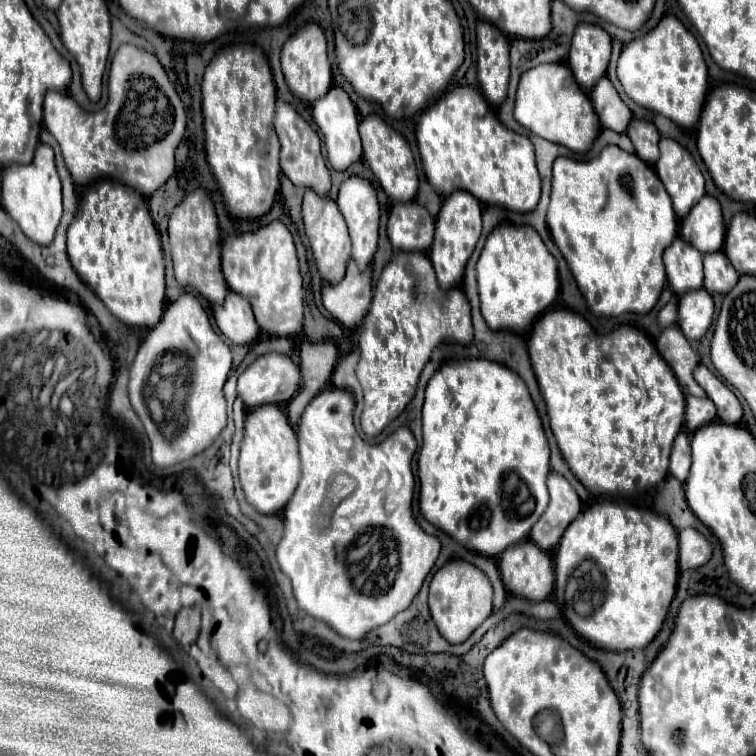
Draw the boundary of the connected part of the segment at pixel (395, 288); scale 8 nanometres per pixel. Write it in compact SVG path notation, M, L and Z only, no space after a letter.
M395 252L391 262L383 268L383 274L373 290L373 300L369 312L365 316L361 334L359 334L359 350L361 360L357 366L357 378L361 382L365 394L365 408L361 414L361 428L367 436L377 436L391 420L395 420L405 406L411 402L417 390L419 376L425 364L431 358L431 352L441 342L457 342L471 344L473 342L473 326L471 326L471 308L469 302L459 288L451 288L443 292L437 284L435 270L429 258L421 252Z

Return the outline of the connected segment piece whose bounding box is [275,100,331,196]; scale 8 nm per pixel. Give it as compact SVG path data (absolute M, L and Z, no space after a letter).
M277 100L277 112L275 112L275 128L281 142L281 168L283 174L295 184L303 188L315 190L319 196L327 196L331 190L331 176L327 170L327 164L321 154L321 138L317 132L283 100Z

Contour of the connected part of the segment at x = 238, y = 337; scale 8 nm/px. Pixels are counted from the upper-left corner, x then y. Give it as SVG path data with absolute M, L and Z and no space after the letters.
M229 292L223 306L215 306L215 322L223 336L233 344L251 344L259 336L259 326L245 298Z

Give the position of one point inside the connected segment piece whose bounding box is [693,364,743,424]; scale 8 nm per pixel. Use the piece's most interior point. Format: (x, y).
(729, 410)

